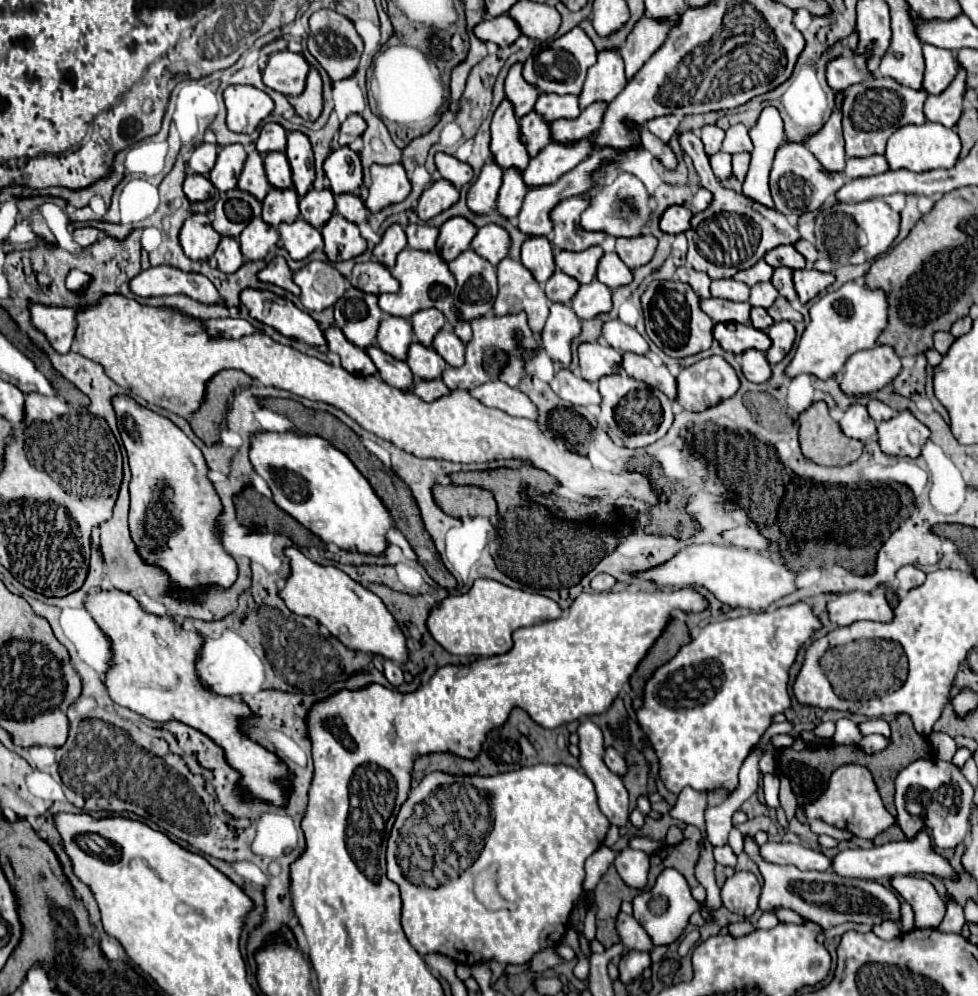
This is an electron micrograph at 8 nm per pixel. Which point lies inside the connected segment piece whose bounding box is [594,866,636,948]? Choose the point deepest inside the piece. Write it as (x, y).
(611, 892)

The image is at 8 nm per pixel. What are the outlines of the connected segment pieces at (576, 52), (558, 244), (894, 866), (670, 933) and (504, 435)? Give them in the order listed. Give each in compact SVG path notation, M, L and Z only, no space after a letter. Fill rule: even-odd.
M574 28L562 38L552 40L544 48L538 46L532 56L522 64L522 76L530 82L540 94L582 94L586 72L596 62L596 48L582 28Z
M574 196L558 202L558 206L554 206L554 210L550 212L550 220L554 224L552 246L558 252L582 252L590 246L604 242L606 236L602 232L584 232L578 228L578 218L586 210L586 206L588 198Z
M926 832L918 834L914 840L902 840L902 842L888 842L884 846L872 846L868 850L856 848L856 850L844 850L832 860L832 868L840 876L850 878L862 878L862 880L878 880L878 878L892 878L900 874L930 874L944 880L958 880L960 872L952 868L950 860L936 852Z
M666 868L666 870L658 876L658 880L656 880L656 884L654 884L652 890L646 890L646 892L642 892L640 896L636 896L636 900L634 900L634 918L644 926L644 930L650 934L652 942L654 942L656 946L660 946L660 944L672 944L672 942L682 934L682 930L688 926L688 918L690 918L698 908L700 908L700 904L690 896L690 888L688 888L684 876L682 876L678 870L674 870L674 868ZM656 896L664 898L666 904L668 904L668 908L666 908L664 914L660 914L660 916L658 916L658 914L652 914L652 910L650 910L650 906L648 906L650 900L656 898Z
M120 294L104 296L100 304L78 312L72 352L102 364L116 384L144 398L148 404L170 410L182 418L190 418L198 412L206 398L206 382L210 382L214 374L236 368L264 386L276 386L308 400L326 402L348 414L364 430L418 458L442 458L462 464L518 458L546 470L560 480L566 490L586 498L632 498L650 506L660 502L646 474L626 468L620 472L596 472L588 456L570 450L564 440L554 434L542 432L534 420L514 418L502 410L482 406L482 402L472 398L466 390L454 390L426 404L412 392L388 386L380 376L354 376L342 366L326 364L292 346L278 344L266 334L250 334L240 340L210 340L198 328L198 320L188 320L176 310L142 306Z

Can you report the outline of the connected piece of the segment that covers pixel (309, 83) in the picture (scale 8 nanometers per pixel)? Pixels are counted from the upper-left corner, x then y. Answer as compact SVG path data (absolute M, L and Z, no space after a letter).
M316 68L310 70L306 80L306 90L300 96L290 96L290 104L296 114L308 122L314 122L322 112L322 78Z

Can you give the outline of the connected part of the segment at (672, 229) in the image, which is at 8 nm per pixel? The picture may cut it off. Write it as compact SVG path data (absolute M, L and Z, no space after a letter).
M670 206L660 220L660 228L668 234L686 232L690 228L690 218L692 216L694 214L686 206Z

